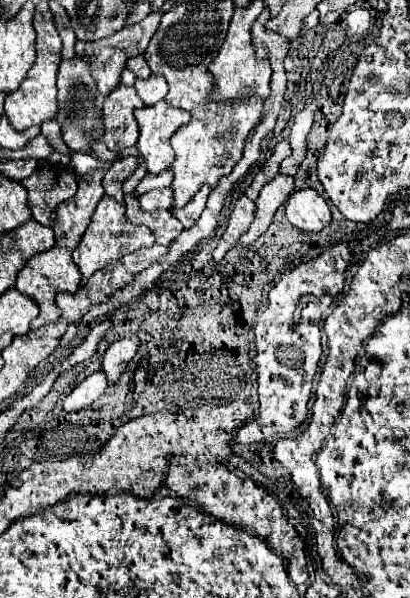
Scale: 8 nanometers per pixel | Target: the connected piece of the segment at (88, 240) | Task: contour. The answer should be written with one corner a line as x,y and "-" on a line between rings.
103,196
95,214
91,216
91,224
87,226
79,246
73,250
73,262
79,266
83,276
81,284
85,284
89,276
93,276
93,272
105,268
113,260
119,260
129,252
135,252
139,248
149,248
153,244
155,240
145,226
135,226
125,218
125,204
115,202
111,196

